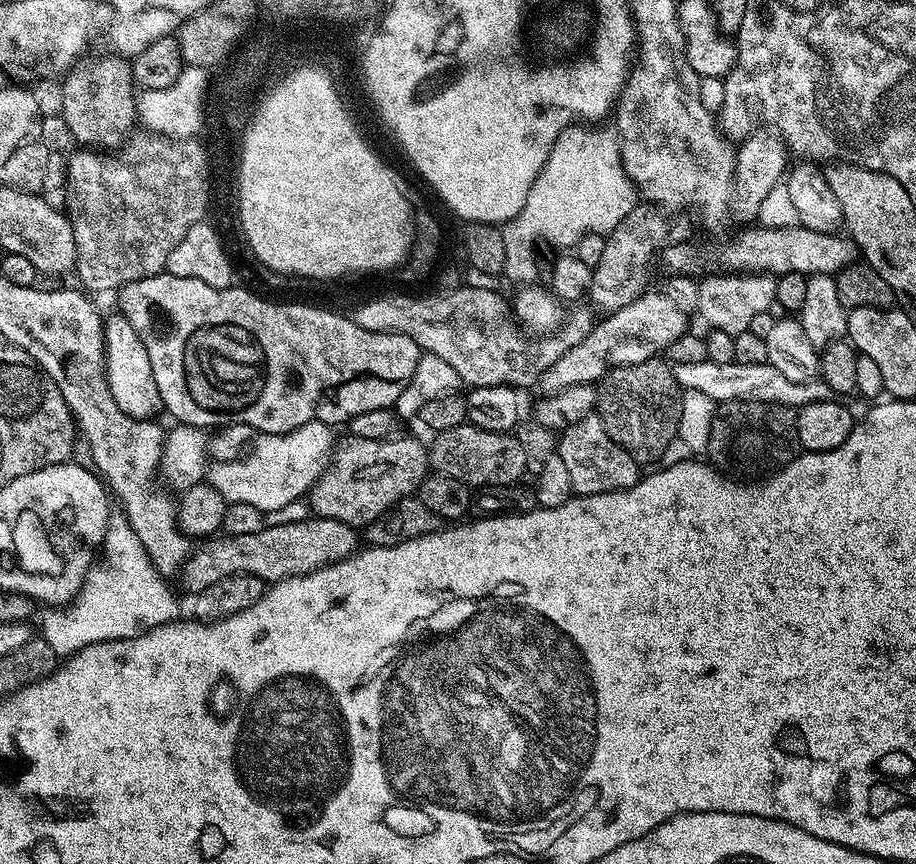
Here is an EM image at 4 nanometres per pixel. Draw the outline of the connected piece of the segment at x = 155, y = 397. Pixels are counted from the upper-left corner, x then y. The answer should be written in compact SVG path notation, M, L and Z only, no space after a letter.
M119 314L105 319L104 331L104 375L108 377L108 389L118 402L118 410L135 420L156 420L164 412L162 394L158 394L158 382L154 382L154 369L150 367L150 354L142 346L142 338L134 331L134 326Z

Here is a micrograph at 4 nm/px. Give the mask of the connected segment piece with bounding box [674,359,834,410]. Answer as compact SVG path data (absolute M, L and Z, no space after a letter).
M710 359L694 364L675 365L677 382L684 390L702 390L711 400L741 400L742 402L766 402L767 404L785 404L788 408L799 410L803 404L833 399L830 386L822 378L811 380L791 380L782 374L782 370L774 370L772 364L746 366L735 362L726 365L716 364Z

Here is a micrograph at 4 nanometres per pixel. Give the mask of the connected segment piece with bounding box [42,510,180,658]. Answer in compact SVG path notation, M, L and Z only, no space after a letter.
M109 511L102 555L84 575L82 586L67 602L66 607L63 610L49 611L52 613L44 620L42 638L50 642L50 650L54 650L57 657L67 658L73 652L82 650L87 644L141 636L154 626L168 624L180 616L180 601L177 593L174 594L168 589L168 583L169 581L161 576L159 570L154 566L150 554L146 554L146 546L139 541L138 534L132 529L123 511Z

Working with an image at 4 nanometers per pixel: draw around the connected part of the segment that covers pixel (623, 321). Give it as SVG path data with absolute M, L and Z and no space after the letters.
M645 291L630 306L607 313L596 325L589 327L574 347L566 351L544 372L538 385L541 393L557 392L566 386L595 385L609 369L627 364L646 362L659 357L668 349L674 338L685 335L689 317L671 301L663 291Z

